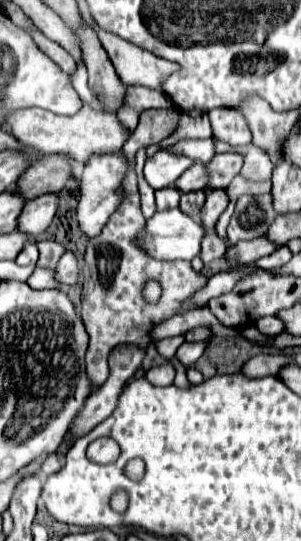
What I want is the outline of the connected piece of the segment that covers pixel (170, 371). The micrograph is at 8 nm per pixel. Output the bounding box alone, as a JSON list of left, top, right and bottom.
[145,361,175,385]

